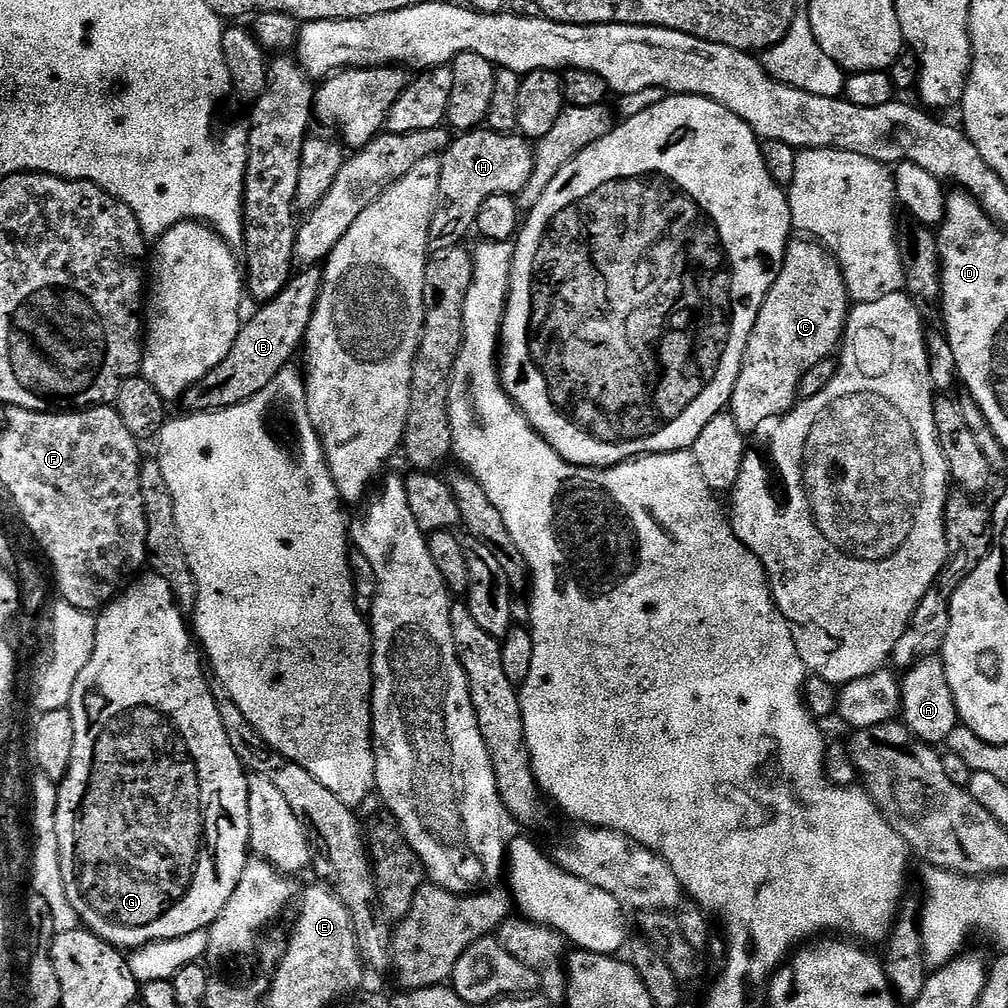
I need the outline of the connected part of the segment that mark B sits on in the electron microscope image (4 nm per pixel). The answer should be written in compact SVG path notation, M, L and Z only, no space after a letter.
M301 267L273 300L257 307L260 309L241 323L240 333L228 357L184 393L182 404L188 407L187 411L194 413L229 408L254 398L254 394L263 388L269 388L273 378L293 363L292 355L301 351L310 318L314 318L314 306L318 302L323 277L323 267Z

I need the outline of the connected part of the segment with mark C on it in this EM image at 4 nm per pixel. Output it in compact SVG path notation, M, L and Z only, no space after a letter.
M811 238L789 239L780 273L758 310L754 330L744 351L738 382L732 391L730 411L742 431L752 434L755 428L762 427L767 420L775 421L796 407L798 384L802 381L802 376L839 349L840 341L844 339L844 324L848 321L849 311L850 297L848 287L844 284L844 275L840 273L840 268L828 249Z

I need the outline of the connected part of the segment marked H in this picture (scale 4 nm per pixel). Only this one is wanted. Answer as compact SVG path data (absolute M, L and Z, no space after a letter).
M485 130L465 131L457 135L442 153L440 203L432 219L430 244L433 249L455 248L474 228L478 206L491 196L519 194L528 182L535 164L533 145L519 134L503 136Z

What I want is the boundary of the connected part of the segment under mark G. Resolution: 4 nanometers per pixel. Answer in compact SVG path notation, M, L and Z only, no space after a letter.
M147 575L133 579L115 599L104 605L96 620L94 654L90 662L86 662L86 670L78 674L78 682L74 682L70 701L75 732L72 751L74 766L69 766L68 772L78 776L82 782L59 781L57 798L58 858L61 859L66 898L70 898L70 906L74 906L74 910L80 915L83 927L121 950L135 950L144 944L153 944L156 940L173 940L209 929L221 914L226 902L230 902L230 894L234 894L242 878L242 870L250 859L250 814L246 804L240 802L237 808L224 808L228 796L224 793L224 784L216 772L222 771L224 764L235 765L237 759L223 728L222 718L219 717L215 698L211 694L209 677L204 676L205 665L202 663L197 641L190 631L189 621L188 624L184 621L183 610L176 605L177 593L173 592L172 587L161 576Z

